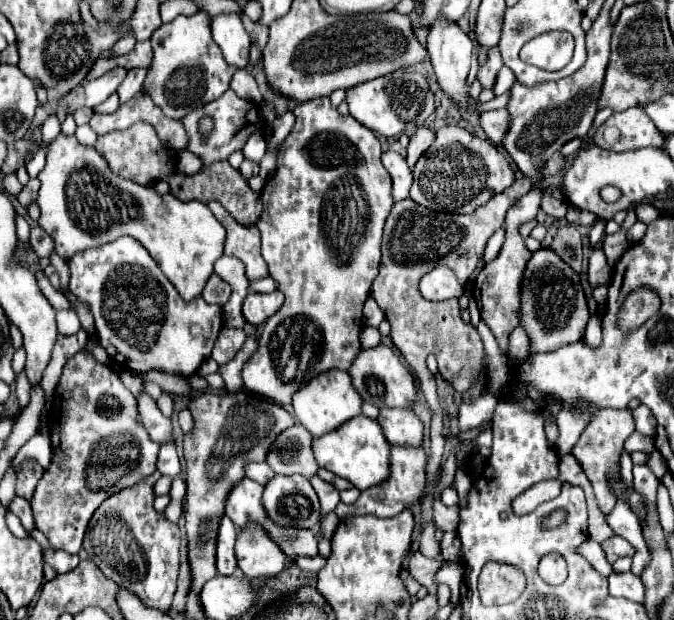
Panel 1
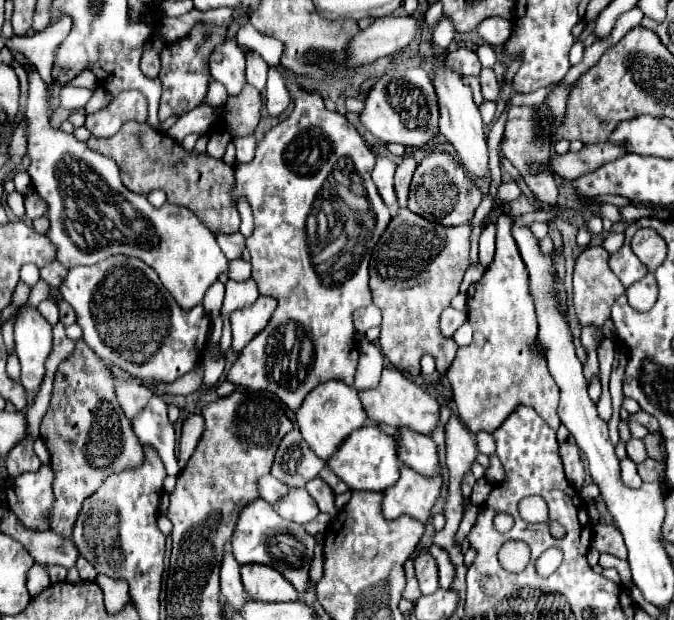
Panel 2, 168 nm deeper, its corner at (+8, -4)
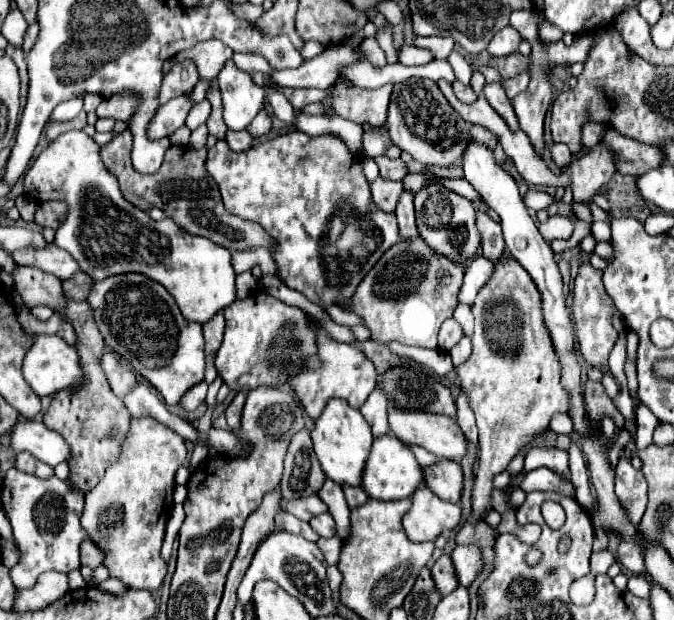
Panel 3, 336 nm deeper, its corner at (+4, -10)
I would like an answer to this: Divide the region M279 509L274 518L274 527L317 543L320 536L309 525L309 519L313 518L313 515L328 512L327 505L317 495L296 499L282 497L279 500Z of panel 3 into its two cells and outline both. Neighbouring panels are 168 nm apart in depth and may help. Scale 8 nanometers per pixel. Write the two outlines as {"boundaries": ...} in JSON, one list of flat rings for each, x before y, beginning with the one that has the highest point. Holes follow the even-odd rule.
{"boundaries":[[[317,495,296,499,282,497,279,500,279,509,282,513,291,514,305,522,313,518,313,515,328,512,327,505]],[[279,511,276,518,274,518,274,527,288,531,291,534,301,535,305,540,314,543,317,543,320,537,319,534,311,528,309,521,305,522,291,514,282,513,282,511]]]}

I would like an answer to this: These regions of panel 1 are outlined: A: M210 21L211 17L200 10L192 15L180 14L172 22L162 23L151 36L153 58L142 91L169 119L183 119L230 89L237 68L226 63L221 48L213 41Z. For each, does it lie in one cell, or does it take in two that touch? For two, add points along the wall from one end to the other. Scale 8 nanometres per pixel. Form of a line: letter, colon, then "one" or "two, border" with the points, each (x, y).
A: one

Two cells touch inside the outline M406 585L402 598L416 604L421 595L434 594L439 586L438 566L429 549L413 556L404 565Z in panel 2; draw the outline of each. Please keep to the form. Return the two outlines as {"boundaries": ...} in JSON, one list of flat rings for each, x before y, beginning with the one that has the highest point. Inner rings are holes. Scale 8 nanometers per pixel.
{"boundaries":[[[429,549,413,556,417,581,422,595,434,594,439,586,438,566]],[[413,558,405,562,404,570,406,574,406,585,404,592,402,592,402,598,416,604,422,593,417,581]]]}

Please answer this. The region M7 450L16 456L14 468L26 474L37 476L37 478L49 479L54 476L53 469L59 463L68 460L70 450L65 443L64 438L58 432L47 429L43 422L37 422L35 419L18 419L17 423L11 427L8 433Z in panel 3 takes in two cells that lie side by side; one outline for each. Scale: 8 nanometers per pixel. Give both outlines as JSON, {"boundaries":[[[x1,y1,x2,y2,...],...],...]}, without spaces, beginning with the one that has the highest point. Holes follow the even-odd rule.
{"boundaries":[[[20,418,8,435,7,450,13,456,27,451,53,468,69,458,70,450,64,438,58,432,47,429,43,422]],[[21,452,17,455,14,468,26,474,37,476,37,478,49,479,53,474,53,467,44,464,41,460,34,458,30,452]]]}

